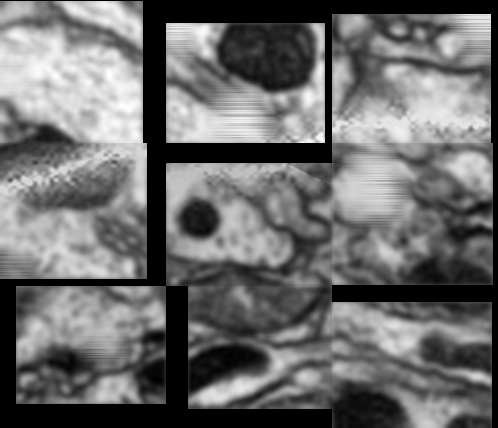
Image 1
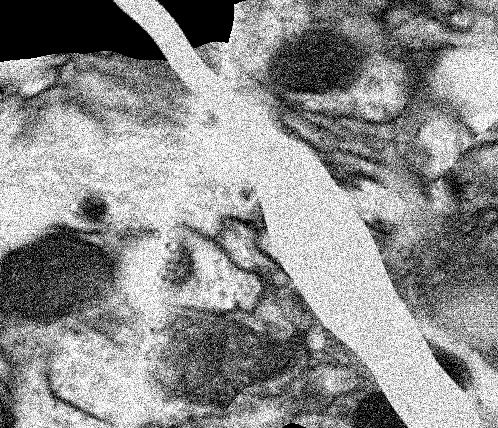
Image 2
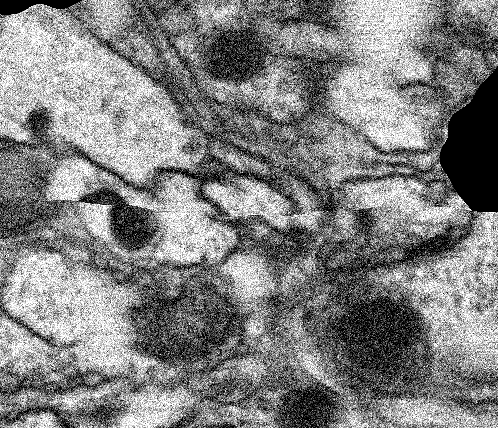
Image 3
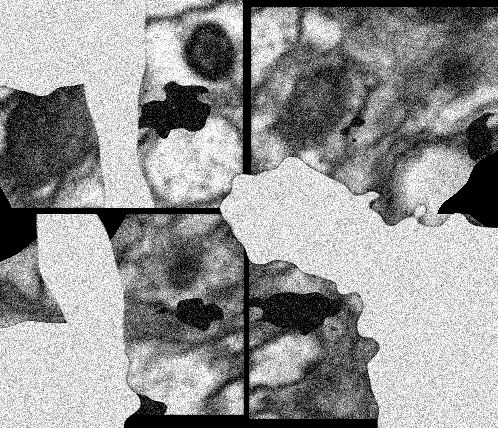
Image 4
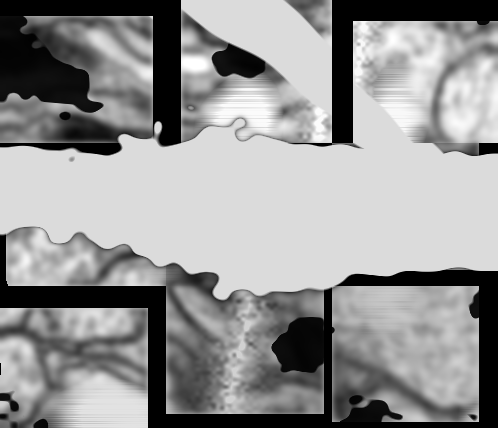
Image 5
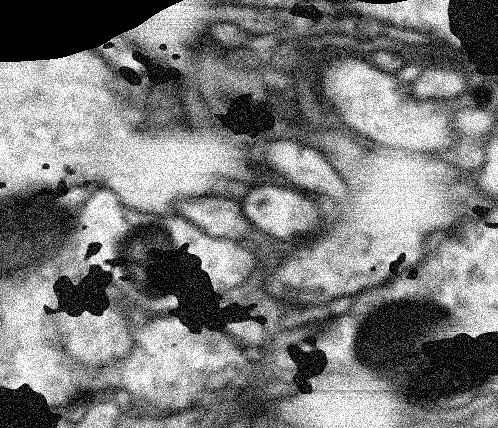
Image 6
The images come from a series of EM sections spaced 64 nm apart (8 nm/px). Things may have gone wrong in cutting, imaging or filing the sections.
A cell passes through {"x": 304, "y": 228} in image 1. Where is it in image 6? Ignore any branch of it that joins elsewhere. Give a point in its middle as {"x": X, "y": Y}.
{"x": 220, "y": 218}

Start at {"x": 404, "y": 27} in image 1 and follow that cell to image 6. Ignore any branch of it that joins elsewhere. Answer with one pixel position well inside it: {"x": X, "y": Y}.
{"x": 383, "y": 61}

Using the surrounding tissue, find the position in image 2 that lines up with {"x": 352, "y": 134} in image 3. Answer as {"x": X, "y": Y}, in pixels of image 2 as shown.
{"x": 448, "y": 123}

